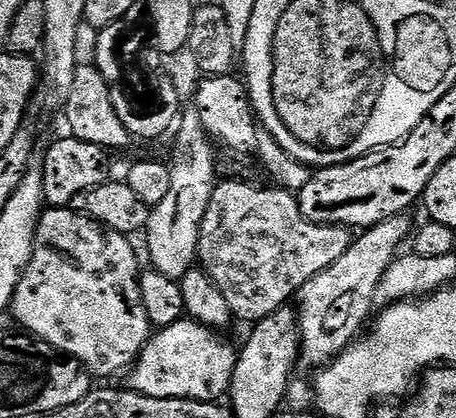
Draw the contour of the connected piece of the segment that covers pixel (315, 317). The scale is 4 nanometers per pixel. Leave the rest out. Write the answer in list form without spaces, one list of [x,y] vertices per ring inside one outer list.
[[[406,215],[389,217],[373,229],[365,230],[359,236],[362,238],[359,241],[357,238],[339,261],[304,283],[296,298],[297,304],[299,303],[296,312],[300,330],[300,361],[303,366],[329,365],[363,332],[370,308],[375,308],[376,305],[374,296],[378,285],[399,256],[398,248],[411,236],[412,228],[410,229],[408,218]]]

